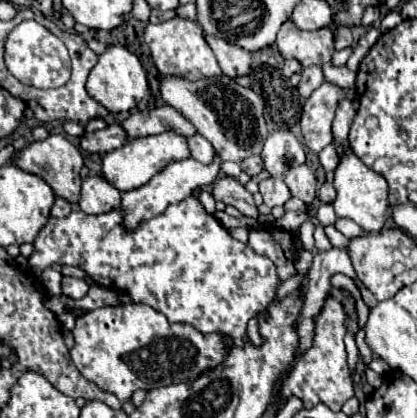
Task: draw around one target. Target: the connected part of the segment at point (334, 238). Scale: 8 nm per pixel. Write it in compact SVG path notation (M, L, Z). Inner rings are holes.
M327 225L327 227L325 227L325 233L327 233L329 241L331 241L335 247L347 247L349 239L347 239L347 237L343 237L343 235L333 227L333 225Z

